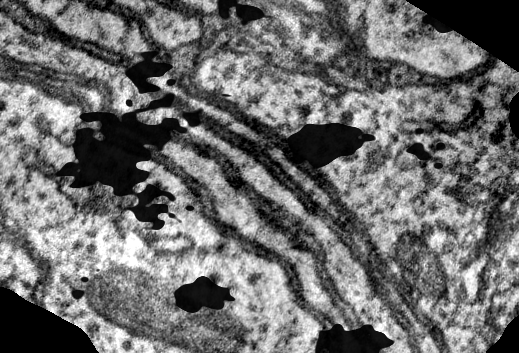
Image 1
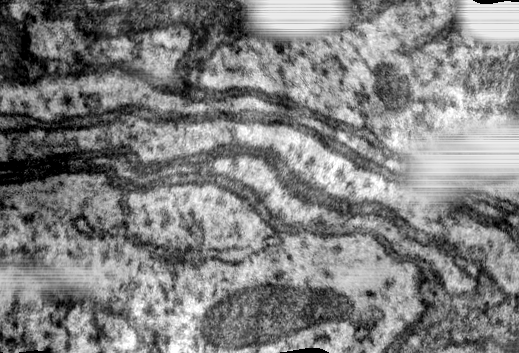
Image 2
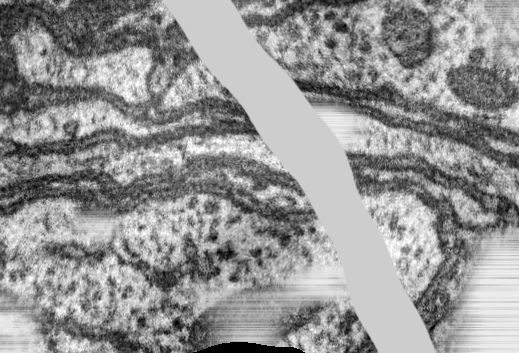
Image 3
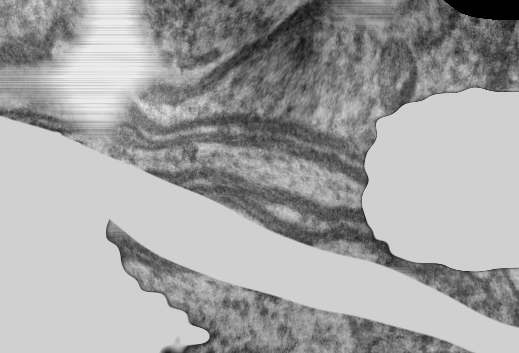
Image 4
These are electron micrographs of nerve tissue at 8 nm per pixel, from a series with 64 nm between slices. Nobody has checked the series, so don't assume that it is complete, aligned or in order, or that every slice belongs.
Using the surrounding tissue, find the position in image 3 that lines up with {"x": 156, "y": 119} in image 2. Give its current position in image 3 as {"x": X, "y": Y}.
{"x": 130, "y": 139}

